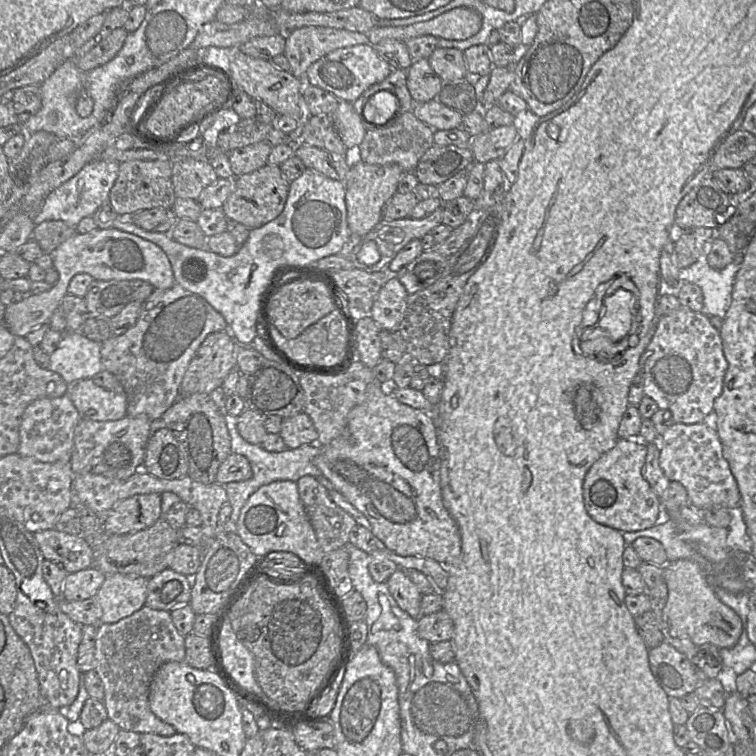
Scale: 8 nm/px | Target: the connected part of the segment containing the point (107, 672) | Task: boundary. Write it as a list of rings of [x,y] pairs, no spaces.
[[[142,607],[116,623],[97,625],[94,670],[104,686],[104,705],[108,718],[121,730],[171,736],[177,731],[156,716],[149,705],[151,681],[166,662],[183,662],[185,636],[174,626],[170,611]]]

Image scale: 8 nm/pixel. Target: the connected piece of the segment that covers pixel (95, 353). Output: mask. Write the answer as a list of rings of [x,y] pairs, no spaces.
[[[66,332],[58,348],[50,354],[49,370],[57,373],[68,386],[104,371],[102,343],[80,333]]]

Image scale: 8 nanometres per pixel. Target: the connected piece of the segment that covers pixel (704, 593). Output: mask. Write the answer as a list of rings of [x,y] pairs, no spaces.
[[[690,559],[668,562],[664,566],[664,582],[668,599],[662,610],[662,624],[671,636],[688,639],[696,645],[712,644],[718,648],[730,648],[738,642],[743,623],[734,610],[718,599],[709,566]]]

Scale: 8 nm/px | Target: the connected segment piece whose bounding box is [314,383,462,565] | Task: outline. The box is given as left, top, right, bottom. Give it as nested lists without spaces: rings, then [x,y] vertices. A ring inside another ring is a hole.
[[[389,384],[368,385],[365,400],[348,415],[345,433],[322,446],[314,464],[367,518],[372,534],[389,550],[400,556],[458,564],[461,536],[442,500],[441,449],[434,419],[397,400],[389,393]]]

